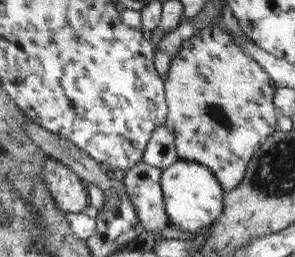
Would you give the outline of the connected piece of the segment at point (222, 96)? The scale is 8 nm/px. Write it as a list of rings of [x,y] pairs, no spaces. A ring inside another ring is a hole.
[[[217,23],[187,40],[171,58],[165,80],[168,117],[164,126],[176,135],[180,158],[209,166],[221,178],[225,192],[236,189],[260,144],[276,131],[275,83]]]

